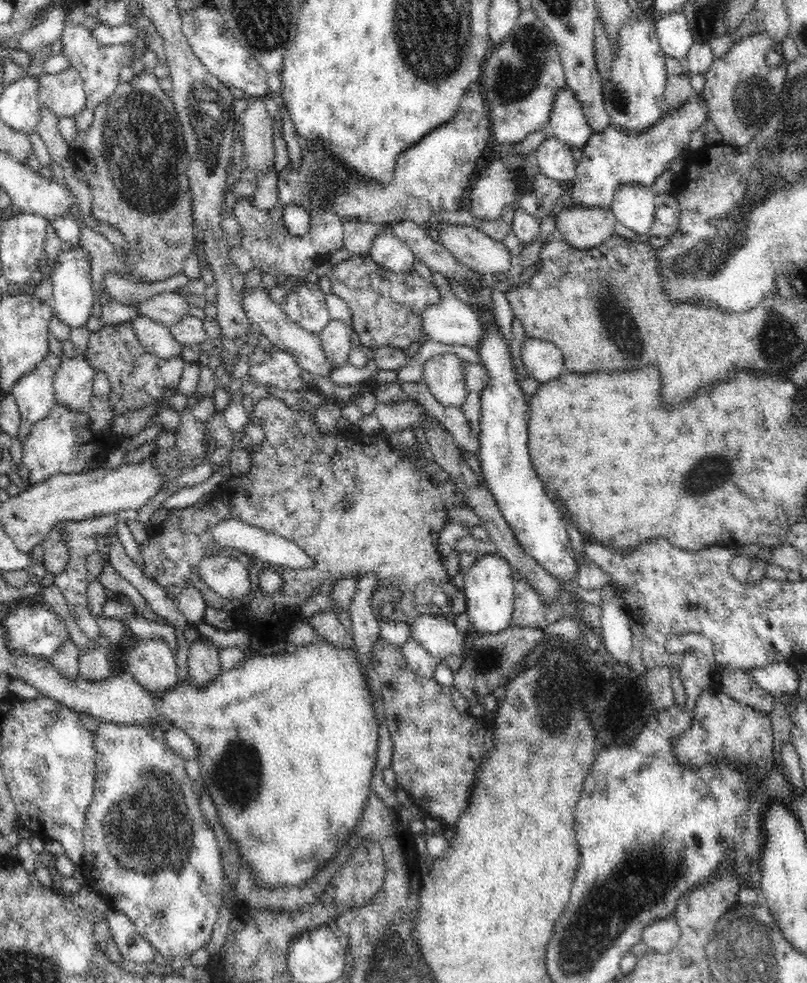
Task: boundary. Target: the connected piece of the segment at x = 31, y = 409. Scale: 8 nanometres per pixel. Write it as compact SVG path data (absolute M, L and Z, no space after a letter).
M49 353L40 365L28 372L8 393L14 396L21 412L17 437L22 443L26 440L31 428L39 420L48 416L55 404L56 394L53 381L61 360L62 358L56 357L56 354Z

